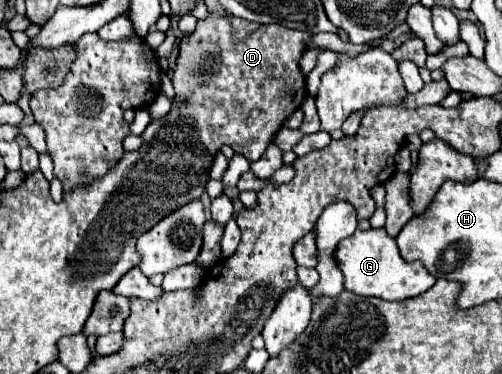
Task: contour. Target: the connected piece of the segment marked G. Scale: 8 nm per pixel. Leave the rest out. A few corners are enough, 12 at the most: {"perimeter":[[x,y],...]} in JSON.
{"perimeter":[[356,230],[336,248],[346,290],[382,300],[436,284],[396,240]]}

